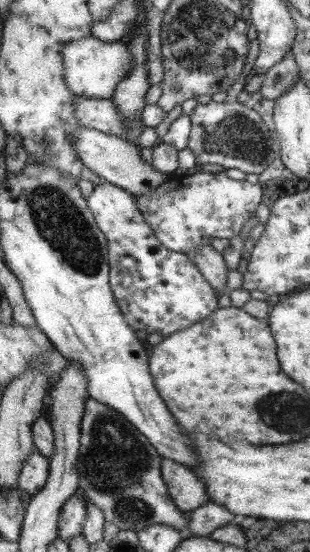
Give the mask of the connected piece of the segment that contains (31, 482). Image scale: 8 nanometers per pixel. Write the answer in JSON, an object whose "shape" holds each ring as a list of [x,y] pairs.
{"shape":[[[37,449],[26,459],[23,464],[21,474],[17,477],[17,485],[19,489],[26,491],[31,498],[41,492],[47,484],[49,478],[50,461],[45,459]]]}

